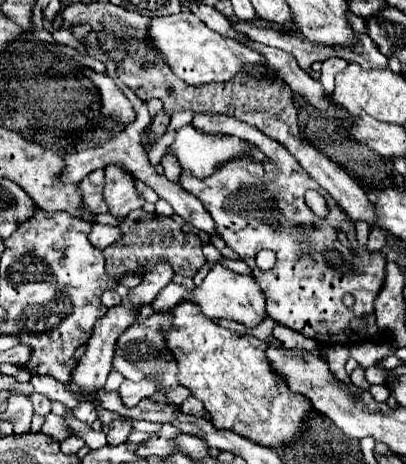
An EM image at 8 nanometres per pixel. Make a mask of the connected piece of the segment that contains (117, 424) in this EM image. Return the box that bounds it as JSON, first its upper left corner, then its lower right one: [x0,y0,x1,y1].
[107,419,133,445]

